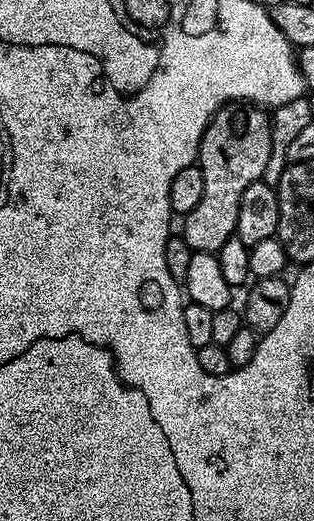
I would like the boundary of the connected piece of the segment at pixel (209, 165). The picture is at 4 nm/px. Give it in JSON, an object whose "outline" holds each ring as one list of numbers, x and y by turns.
{"outline":[[229,102,220,106,201,134,197,164,205,176,205,192,201,204,183,219,181,237,196,254,218,255,221,244,235,237,237,208,241,208,241,192,249,184,260,181,271,152,271,117,264,107,250,102]]}

